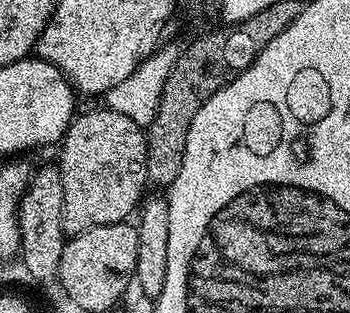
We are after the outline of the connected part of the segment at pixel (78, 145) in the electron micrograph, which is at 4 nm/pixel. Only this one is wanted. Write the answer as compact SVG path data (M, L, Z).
M100 110L78 114L59 144L63 225L69 237L95 226L126 222L138 210L146 194L145 131L135 125L131 117L123 117L123 113Z

